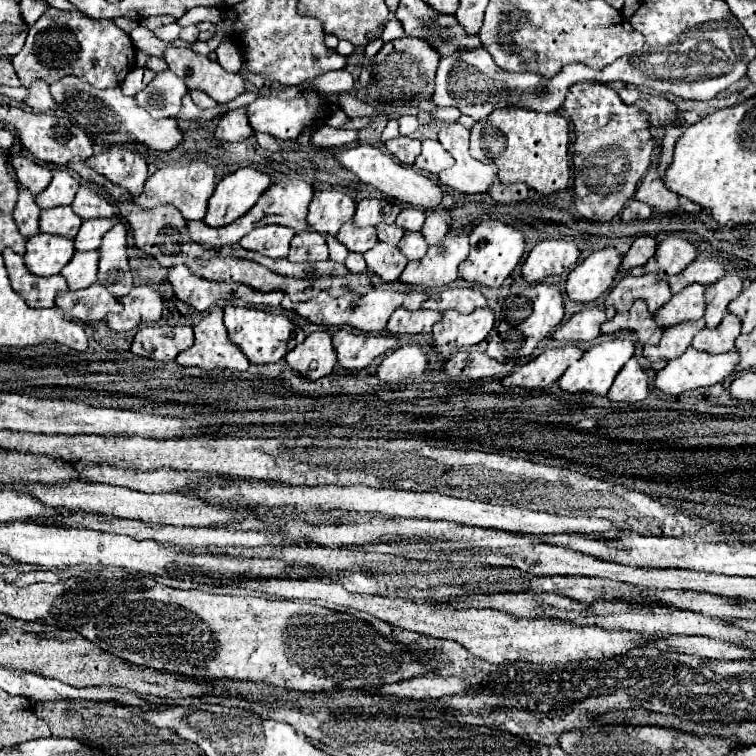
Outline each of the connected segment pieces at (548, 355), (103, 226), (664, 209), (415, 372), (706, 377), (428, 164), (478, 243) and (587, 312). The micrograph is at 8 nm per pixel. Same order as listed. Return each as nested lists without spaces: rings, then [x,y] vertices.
[[[565,346],[565,348],[551,348],[533,358],[531,362],[523,364],[515,374],[501,380],[503,386],[521,386],[529,390],[541,390],[561,378],[567,366],[571,366],[575,360],[579,360],[583,350],[577,346]]]
[[[97,218],[97,220],[87,220],[81,224],[79,234],[75,236],[75,252],[89,252],[89,250],[97,250],[101,244],[103,234],[111,228],[111,224],[115,224],[115,218]]]
[[[655,164],[651,166],[651,170],[643,178],[643,182],[639,184],[635,198],[649,204],[659,214],[671,214],[679,208],[679,196],[665,188]]]
[[[403,346],[383,358],[377,378],[387,384],[407,384],[427,370],[427,350],[421,346]]]
[[[689,346],[685,354],[667,362],[667,366],[657,372],[653,386],[667,396],[679,396],[685,390],[707,388],[725,380],[737,362],[737,350],[713,356]]]
[[[425,140],[423,142],[423,152],[419,154],[419,158],[415,162],[415,166],[419,170],[429,172],[433,176],[437,176],[445,168],[451,168],[451,164],[453,164],[451,154],[447,154],[437,140]]]
[[[487,220],[481,222],[473,232],[471,232],[471,252],[469,256],[461,262],[459,266],[459,276],[467,282],[477,282],[481,286],[501,286],[505,282],[505,278],[515,270],[515,266],[519,264],[523,250],[525,250],[525,240],[523,240],[523,232],[507,226],[499,220]]]
[[[601,306],[585,308],[583,312],[575,314],[571,320],[557,326],[557,330],[551,334],[551,338],[559,340],[559,342],[569,342],[569,340],[591,342],[599,336],[601,324],[611,320],[613,316],[615,316],[613,308],[601,308]]]

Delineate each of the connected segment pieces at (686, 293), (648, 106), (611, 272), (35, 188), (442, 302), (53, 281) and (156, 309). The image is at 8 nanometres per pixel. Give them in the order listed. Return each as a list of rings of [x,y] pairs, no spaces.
[[[691,284],[683,292],[675,294],[659,312],[657,312],[657,322],[659,328],[671,328],[681,322],[689,320],[699,320],[705,312],[705,286],[701,284]]]
[[[619,90],[619,96],[623,98],[625,104],[629,106],[637,106],[645,112],[649,112],[651,124],[653,126],[669,126],[675,124],[677,120],[677,106],[667,100],[665,96],[657,96],[657,94],[645,94],[639,90]]]
[[[603,248],[593,252],[569,272],[565,282],[565,294],[577,304],[597,300],[613,284],[621,258],[623,256],[615,248]]]
[[[25,156],[13,158],[11,164],[13,164],[13,170],[15,170],[19,186],[23,186],[29,192],[33,192],[33,196],[37,196],[39,192],[43,192],[49,186],[53,172],[47,166],[35,164],[33,160],[29,160]]]
[[[473,288],[437,290],[423,302],[423,308],[427,310],[439,310],[439,312],[457,310],[461,314],[473,312],[475,308],[483,308],[483,306],[485,306],[485,296]]]
[[[9,248],[3,250],[5,266],[9,272],[9,280],[13,290],[31,306],[31,308],[51,308],[55,294],[67,290],[67,282],[61,274],[41,278],[27,270],[23,264],[23,256],[11,252]]]
[[[133,286],[121,300],[123,312],[107,316],[107,326],[113,332],[129,332],[133,328],[159,322],[163,310],[163,298],[151,286]]]

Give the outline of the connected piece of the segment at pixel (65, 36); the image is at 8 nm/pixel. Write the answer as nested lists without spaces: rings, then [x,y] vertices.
[[[49,8],[29,30],[23,50],[13,58],[13,66],[25,88],[29,88],[33,80],[53,84],[63,76],[73,74],[103,90],[119,86],[135,68],[135,46],[131,38],[111,20],[91,20],[79,12]]]

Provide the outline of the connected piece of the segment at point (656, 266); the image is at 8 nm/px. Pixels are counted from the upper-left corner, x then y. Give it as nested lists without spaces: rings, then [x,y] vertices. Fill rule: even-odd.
[[[671,234],[657,246],[655,256],[651,256],[651,260],[643,266],[643,274],[655,272],[659,278],[667,280],[669,276],[675,276],[681,270],[685,270],[685,266],[689,266],[695,258],[697,258],[695,246]]]

